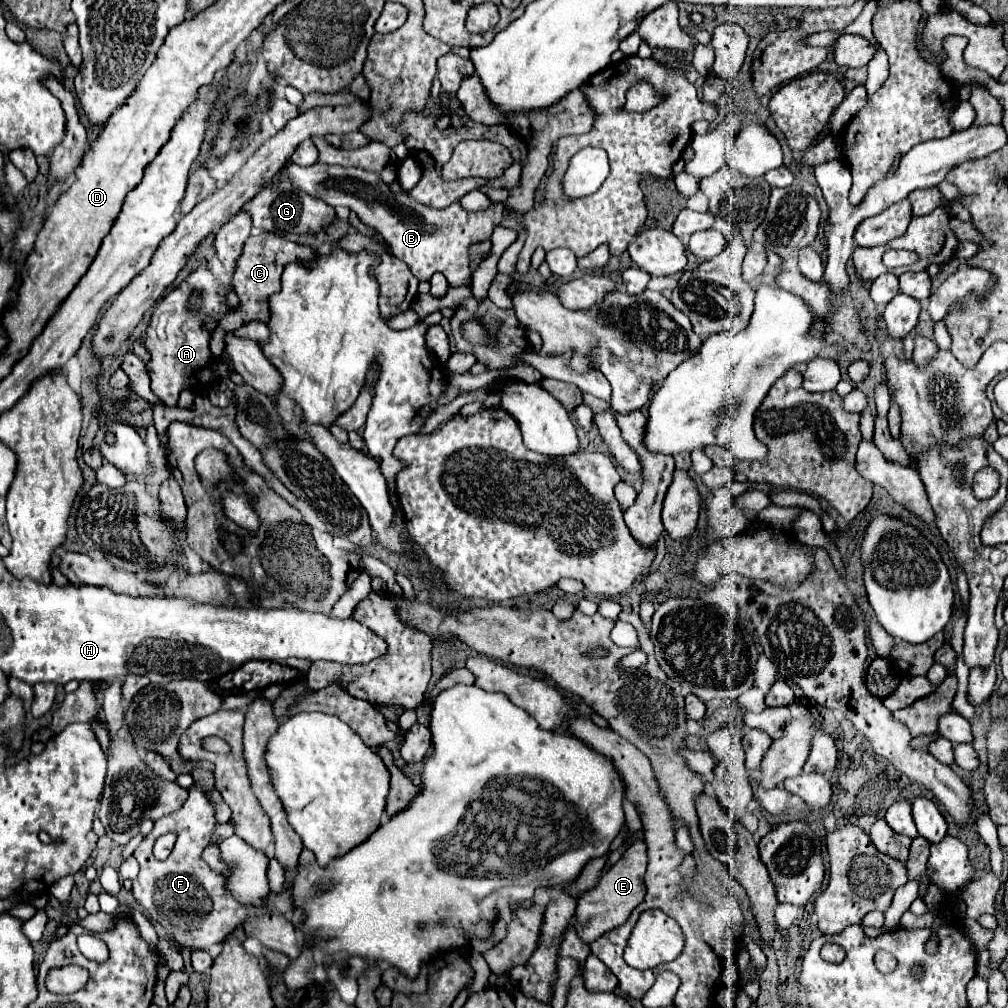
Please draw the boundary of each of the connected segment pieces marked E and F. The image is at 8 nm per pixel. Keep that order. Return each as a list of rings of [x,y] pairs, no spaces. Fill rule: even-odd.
[[[644,840],[634,842],[624,856],[610,866],[608,870],[602,872],[598,878],[598,884],[590,890],[586,890],[578,898],[576,906],[576,932],[580,932],[580,940],[590,944],[592,940],[600,938],[604,932],[610,932],[612,928],[624,924],[630,916],[630,912],[644,900],[646,886],[644,886],[644,872],[646,872],[646,844]]]
[[[194,784],[184,806],[168,816],[158,818],[152,832],[134,850],[134,858],[140,862],[140,874],[132,882],[132,894],[152,922],[166,920],[166,934],[180,948],[210,950],[212,946],[222,944],[228,934],[242,926],[244,918],[248,920],[248,916],[256,916],[254,908],[248,908],[248,904],[240,904],[228,892],[226,878],[210,870],[210,866],[202,860],[202,852],[210,846],[216,824],[218,822],[214,816],[214,808],[208,802],[206,792],[202,790],[202,786]],[[166,832],[176,832],[178,838],[172,854],[160,862],[154,860],[152,846],[154,840]]]

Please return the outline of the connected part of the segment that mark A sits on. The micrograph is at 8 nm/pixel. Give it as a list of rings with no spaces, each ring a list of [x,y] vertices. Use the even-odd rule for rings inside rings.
[[[200,266],[194,270],[178,288],[170,290],[156,306],[152,314],[150,328],[146,330],[146,340],[144,344],[148,346],[152,360],[148,366],[150,374],[150,388],[152,392],[166,404],[166,406],[176,406],[178,396],[184,388],[202,394],[210,390],[216,382],[222,378],[216,376],[216,364],[226,364],[228,366],[228,376],[234,372],[232,360],[228,360],[228,354],[222,352],[220,358],[214,358],[210,352],[210,336],[212,330],[204,326],[204,318],[216,318],[230,312],[230,306],[226,304],[226,294],[234,290],[232,284],[222,284],[216,280],[216,276],[206,268]]]

